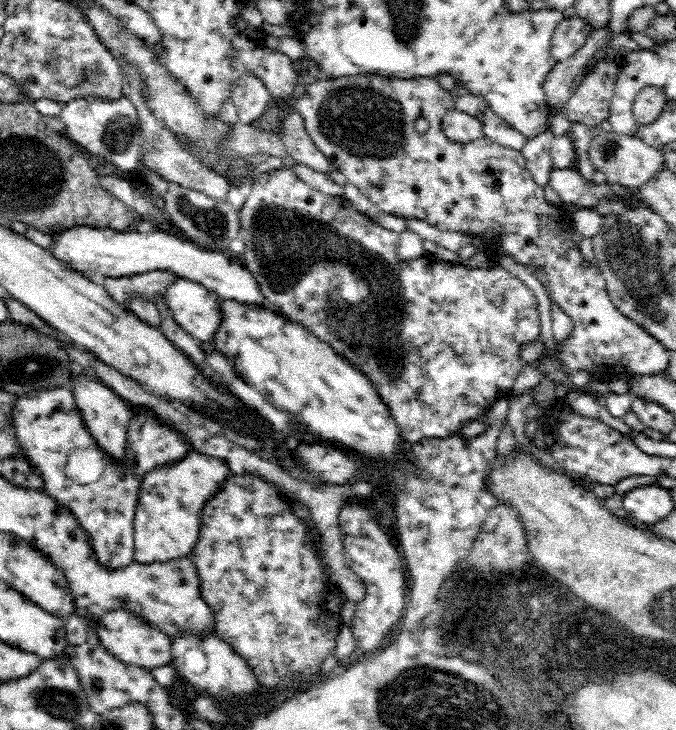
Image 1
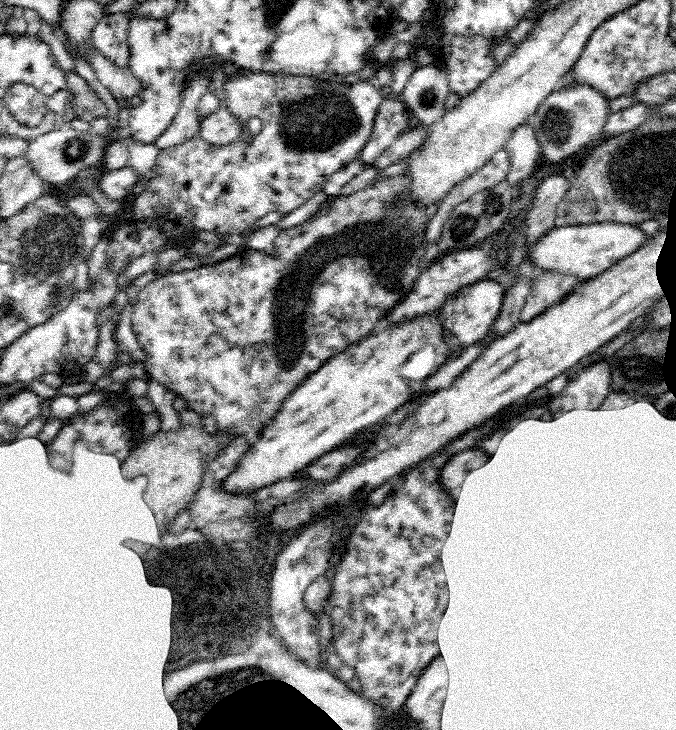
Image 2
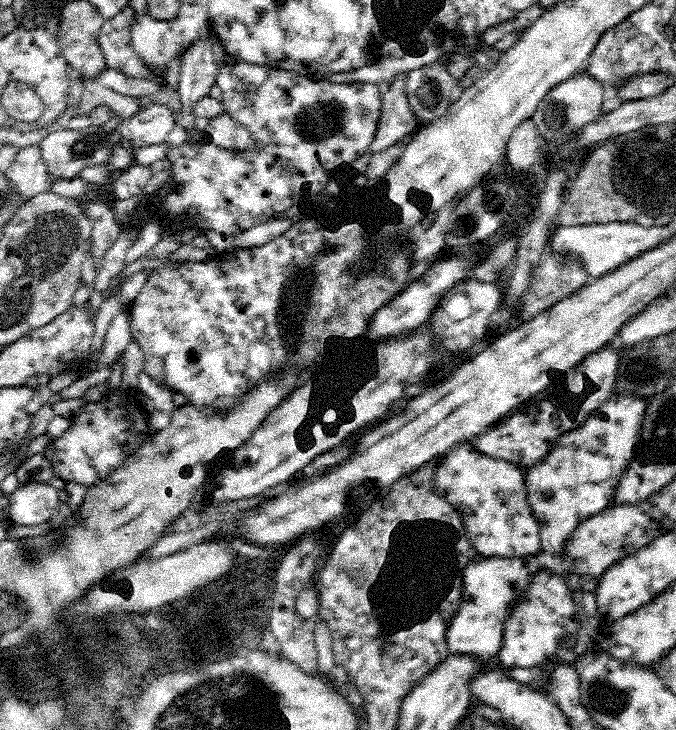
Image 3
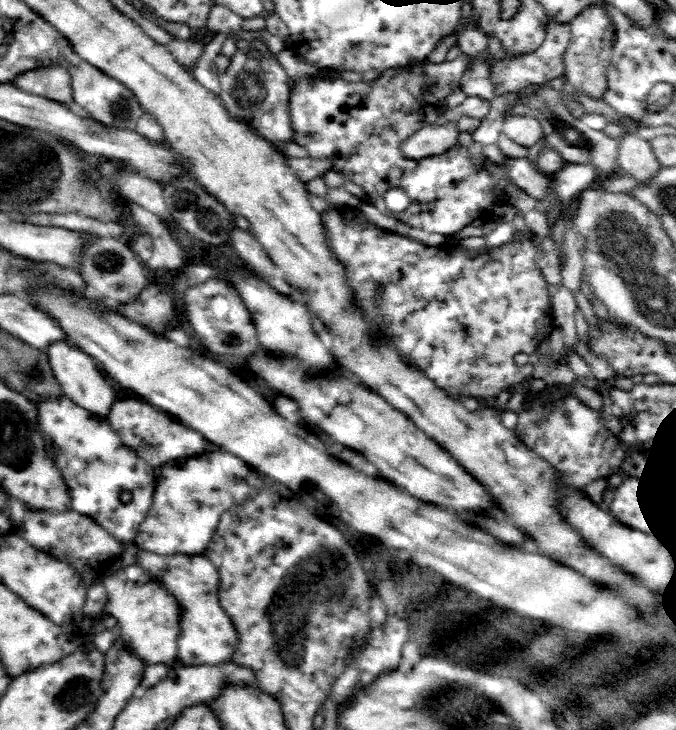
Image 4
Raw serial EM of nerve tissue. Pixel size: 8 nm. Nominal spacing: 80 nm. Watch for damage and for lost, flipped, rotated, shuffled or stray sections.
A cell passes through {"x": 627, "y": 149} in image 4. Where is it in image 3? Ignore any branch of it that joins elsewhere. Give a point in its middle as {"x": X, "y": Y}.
{"x": 29, "y": 174}

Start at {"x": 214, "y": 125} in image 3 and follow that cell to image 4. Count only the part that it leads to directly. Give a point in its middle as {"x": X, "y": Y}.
{"x": 429, "y": 141}

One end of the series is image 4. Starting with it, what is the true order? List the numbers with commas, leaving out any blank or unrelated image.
4, 3, 2, 1

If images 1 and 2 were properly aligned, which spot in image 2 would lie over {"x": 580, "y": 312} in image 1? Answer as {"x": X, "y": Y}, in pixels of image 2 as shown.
{"x": 95, "y": 312}

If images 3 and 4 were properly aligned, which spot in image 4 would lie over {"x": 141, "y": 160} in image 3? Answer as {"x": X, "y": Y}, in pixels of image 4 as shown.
{"x": 534, "y": 160}

